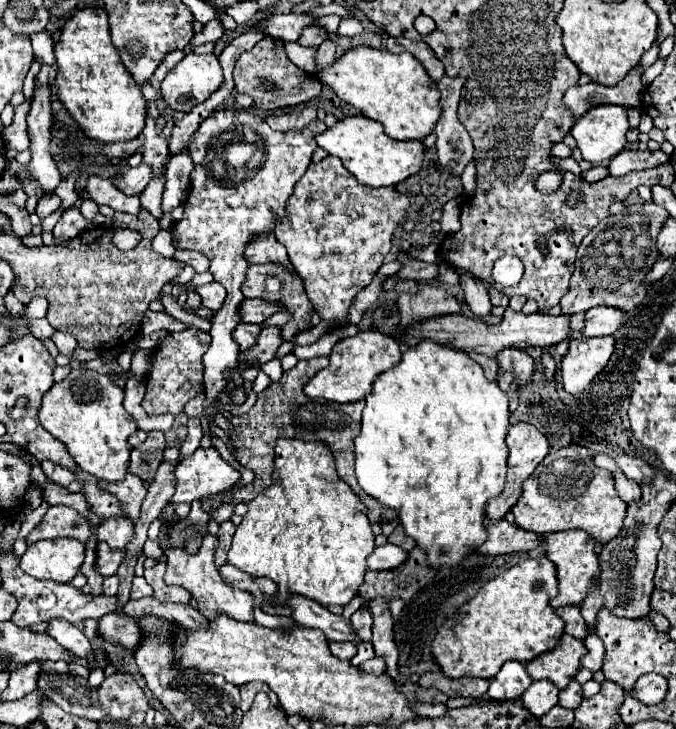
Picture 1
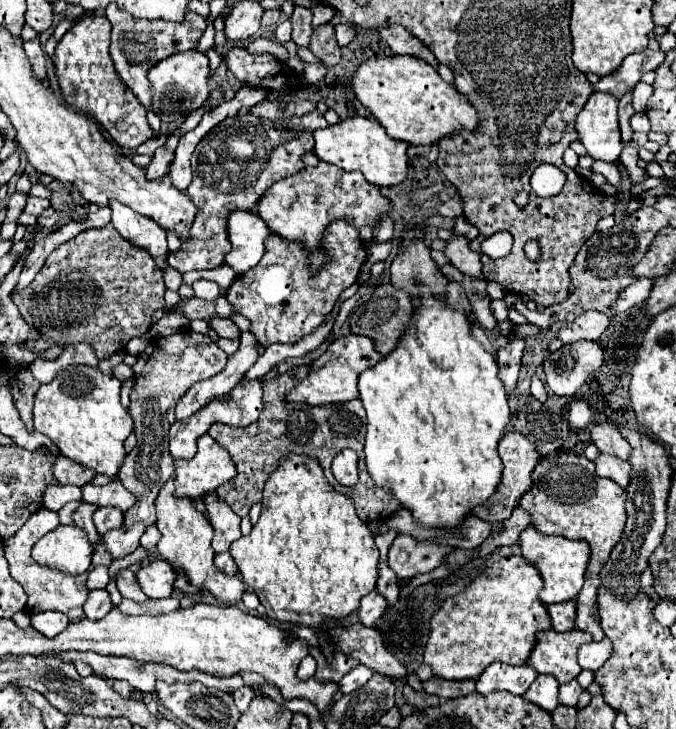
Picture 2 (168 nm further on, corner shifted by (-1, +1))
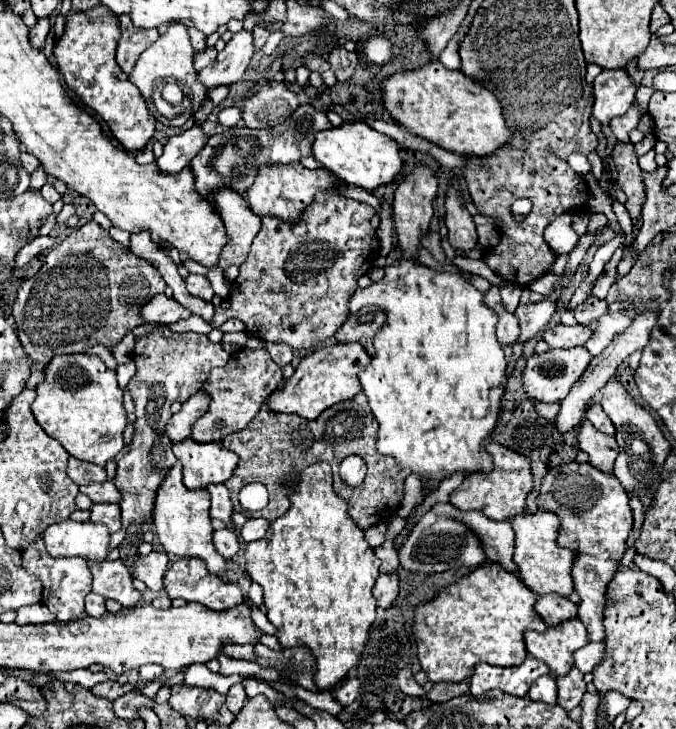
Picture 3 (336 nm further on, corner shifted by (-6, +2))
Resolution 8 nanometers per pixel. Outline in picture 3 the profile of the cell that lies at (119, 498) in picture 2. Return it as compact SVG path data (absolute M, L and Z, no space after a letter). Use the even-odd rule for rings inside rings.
M102 482L102 484L88 484L80 486L80 492L86 494L92 502L120 502L122 494L118 494L118 488L114 482Z

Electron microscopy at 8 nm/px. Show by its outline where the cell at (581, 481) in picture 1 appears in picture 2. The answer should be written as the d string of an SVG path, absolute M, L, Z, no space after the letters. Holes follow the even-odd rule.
M553 453L547 457L541 457L535 471L533 471L533 487L531 491L527 491L521 497L519 503L533 519L533 525L537 527L537 531L541 533L551 533L551 535L561 535L567 539L583 539L589 543L591 547L591 561L587 565L587 573L585 573L585 585L577 595L577 619L575 625L581 631L587 631L593 635L593 641L601 641L605 635L601 631L599 619L597 615L597 589L601 585L601 569L607 563L613 547L617 545L617 541L621 539L623 527L625 527L625 491L613 483L611 479L603 479L595 473L595 463L589 461L585 455L573 455L573 453Z

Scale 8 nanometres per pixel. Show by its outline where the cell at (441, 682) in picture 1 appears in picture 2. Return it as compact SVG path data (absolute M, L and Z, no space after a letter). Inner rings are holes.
M431 677L423 683L423 689L429 695L437 695L441 699L457 699L463 695L469 695L475 691L475 683L473 681L445 681L439 677Z

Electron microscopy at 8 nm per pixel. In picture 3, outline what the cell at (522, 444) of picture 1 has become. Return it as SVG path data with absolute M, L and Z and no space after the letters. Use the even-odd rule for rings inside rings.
M488 442L486 450L494 458L494 468L488 474L476 472L466 476L466 480L456 488L456 492L450 496L450 502L460 510L478 510L486 518L492 520L510 520L524 512L524 502L528 492L532 490L534 476L530 472L530 458L524 454L518 454L498 442Z

